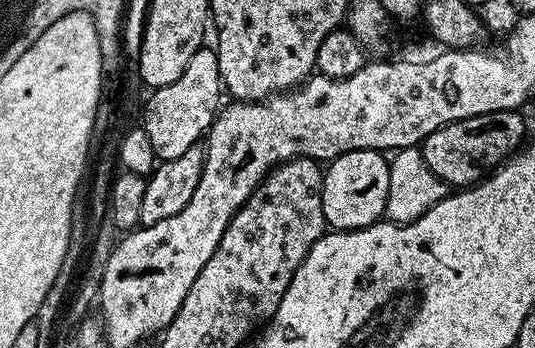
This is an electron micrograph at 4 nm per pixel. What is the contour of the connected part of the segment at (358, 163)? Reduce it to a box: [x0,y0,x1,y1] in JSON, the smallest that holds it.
[322,149,390,231]

